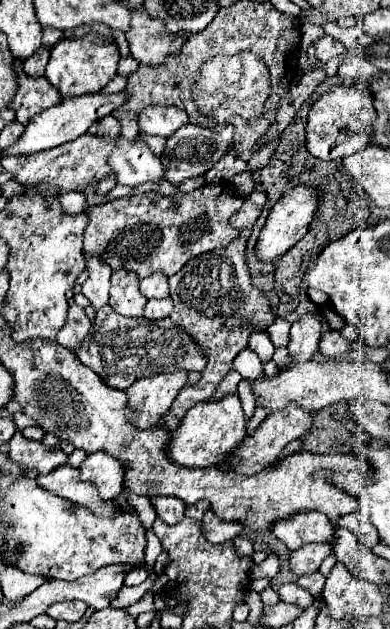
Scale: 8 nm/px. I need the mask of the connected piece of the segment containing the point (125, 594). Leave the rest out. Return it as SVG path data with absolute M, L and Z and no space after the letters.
M152 571L142 585L138 585L138 587L128 587L128 585L124 585L124 587L118 591L118 595L116 595L118 599L112 601L110 607L114 607L114 609L124 609L124 607L140 601L140 599L154 587L156 581L158 581L158 575L156 575L156 571Z

